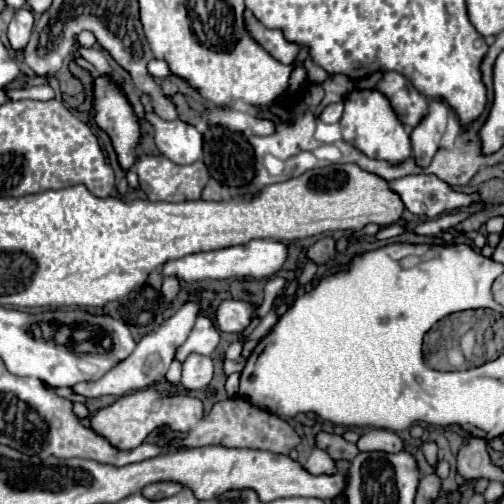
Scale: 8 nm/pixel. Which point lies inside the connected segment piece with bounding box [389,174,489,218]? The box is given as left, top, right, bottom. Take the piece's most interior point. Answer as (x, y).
(425, 195)

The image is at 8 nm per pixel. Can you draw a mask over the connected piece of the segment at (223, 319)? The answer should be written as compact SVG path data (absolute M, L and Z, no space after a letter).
M225 300L215 312L215 322L221 332L241 334L255 316L255 304L245 300Z

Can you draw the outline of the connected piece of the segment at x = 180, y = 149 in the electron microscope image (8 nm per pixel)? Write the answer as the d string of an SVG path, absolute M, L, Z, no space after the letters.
M146 112L145 118L155 130L155 144L159 152L171 162L193 164L203 156L203 136L195 126L183 120L165 122L155 113Z

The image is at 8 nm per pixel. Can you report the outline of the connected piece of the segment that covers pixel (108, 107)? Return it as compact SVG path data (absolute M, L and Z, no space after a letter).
M109 76L95 78L93 90L95 90L93 100L95 122L109 134L121 168L129 170L135 164L133 148L139 144L141 136L135 112L127 104L127 98L123 96L121 88L113 84Z

